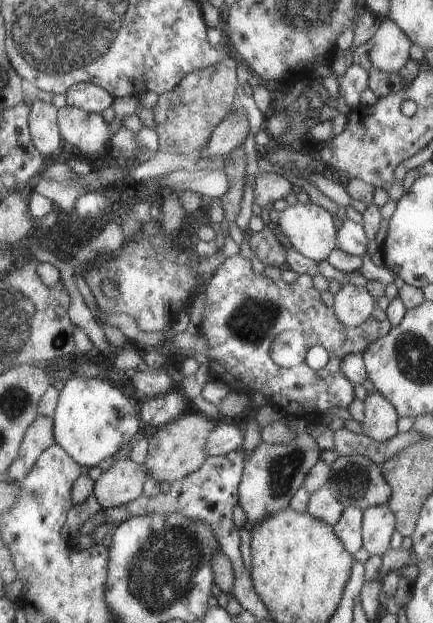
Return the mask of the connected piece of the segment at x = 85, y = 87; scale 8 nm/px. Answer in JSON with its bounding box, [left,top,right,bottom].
[65,82,115,113]

